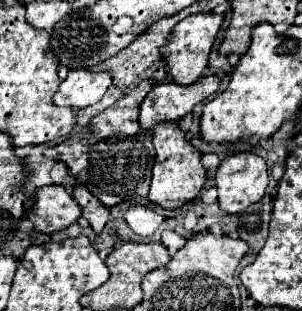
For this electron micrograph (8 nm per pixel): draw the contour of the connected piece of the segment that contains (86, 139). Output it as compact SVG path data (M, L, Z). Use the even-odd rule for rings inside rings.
M140 81L134 91L118 99L100 115L92 117L88 125L82 127L78 133L72 133L60 145L48 147L44 151L46 157L66 163L70 175L76 177L106 207L148 195L154 165L154 147L150 147L150 131L144 131L138 123L138 109L152 87L152 81Z

